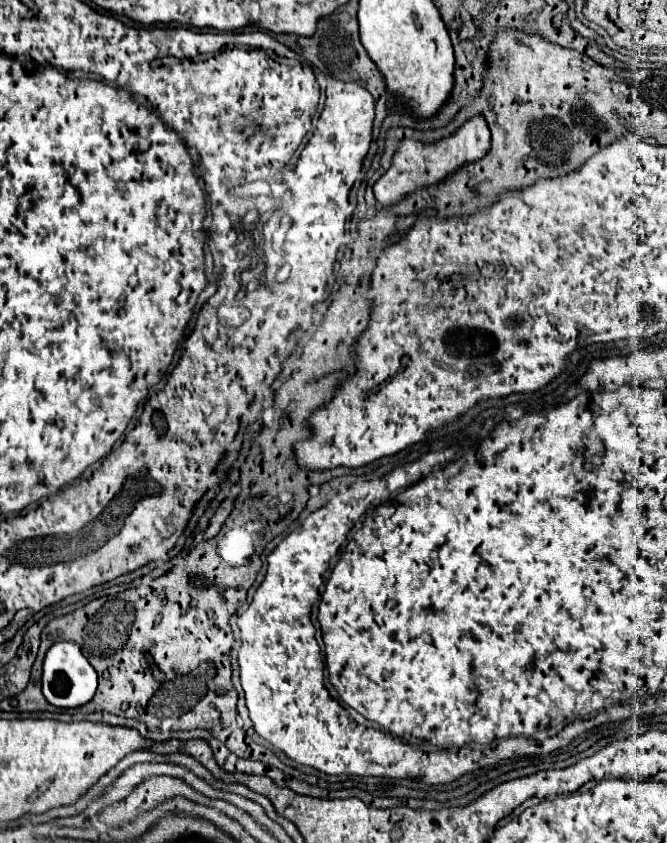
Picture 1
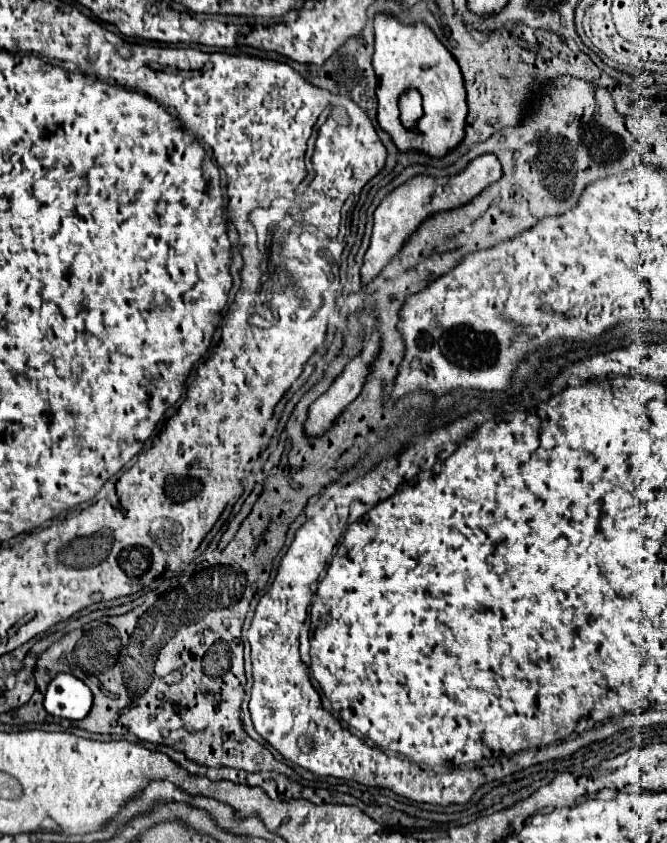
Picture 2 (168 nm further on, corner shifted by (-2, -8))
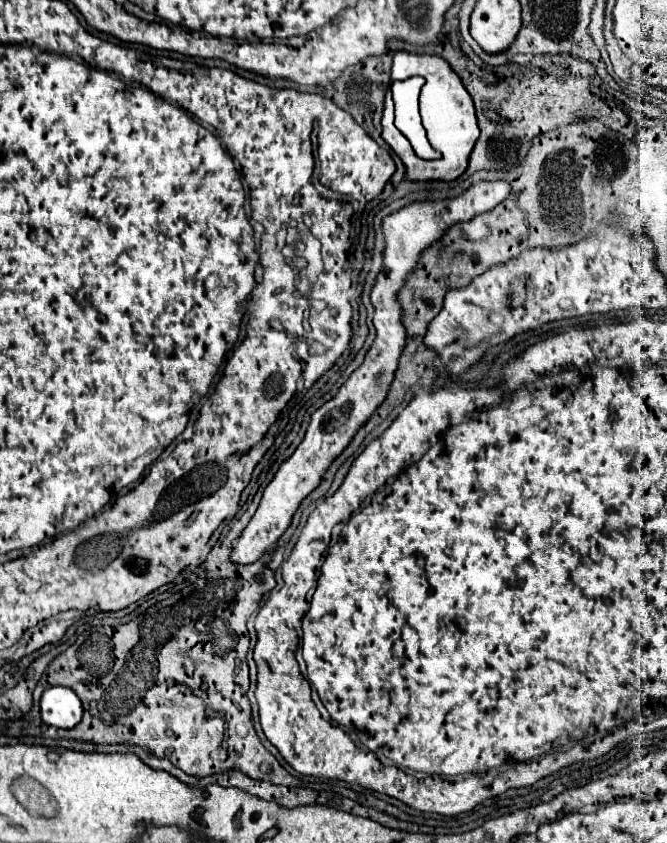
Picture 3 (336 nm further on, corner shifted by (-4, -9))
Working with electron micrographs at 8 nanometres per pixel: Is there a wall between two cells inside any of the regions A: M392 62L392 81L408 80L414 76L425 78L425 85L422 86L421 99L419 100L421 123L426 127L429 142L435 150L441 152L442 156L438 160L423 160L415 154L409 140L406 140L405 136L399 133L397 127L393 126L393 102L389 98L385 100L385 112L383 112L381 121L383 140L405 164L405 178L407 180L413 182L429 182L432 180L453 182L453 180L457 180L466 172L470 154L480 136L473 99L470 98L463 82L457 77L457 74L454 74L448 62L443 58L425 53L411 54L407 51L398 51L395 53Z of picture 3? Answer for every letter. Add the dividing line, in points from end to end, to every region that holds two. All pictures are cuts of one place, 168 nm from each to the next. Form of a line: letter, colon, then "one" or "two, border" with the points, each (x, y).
A: one

